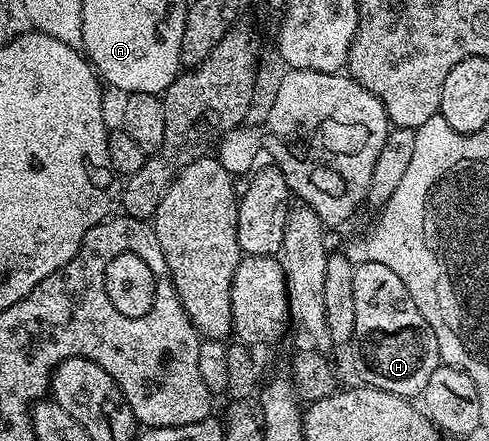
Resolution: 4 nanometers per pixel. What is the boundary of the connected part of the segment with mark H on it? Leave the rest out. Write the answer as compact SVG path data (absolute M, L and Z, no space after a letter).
M361 260L354 271L354 346L360 352L356 373L365 385L409 399L423 394L430 375L440 366L438 339L410 299L406 283L377 261Z

